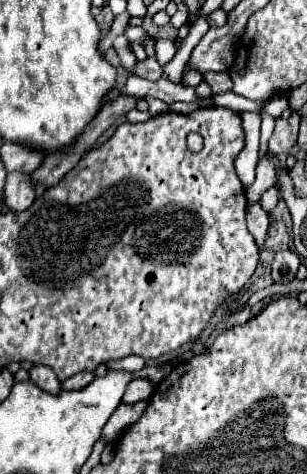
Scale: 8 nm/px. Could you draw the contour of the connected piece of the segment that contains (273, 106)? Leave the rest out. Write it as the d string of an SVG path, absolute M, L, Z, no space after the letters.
M276 96L262 106L260 114L268 114L272 118L278 118L284 112L284 108L288 108L288 98L286 96Z

